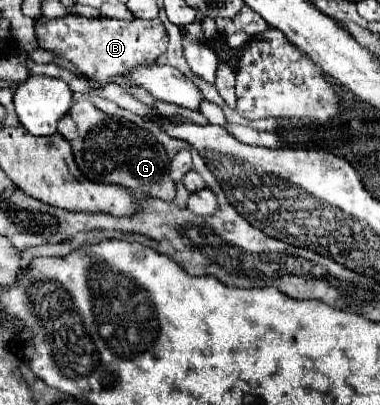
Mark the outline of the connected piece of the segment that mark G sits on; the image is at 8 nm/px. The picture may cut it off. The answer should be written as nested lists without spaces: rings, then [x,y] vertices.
[[[78,99],[74,101],[72,109],[58,121],[58,133],[70,141],[76,165],[90,181],[114,183],[126,187],[134,195],[174,201],[176,187],[168,173],[170,159],[150,131],[122,117],[108,117],[88,99]]]

